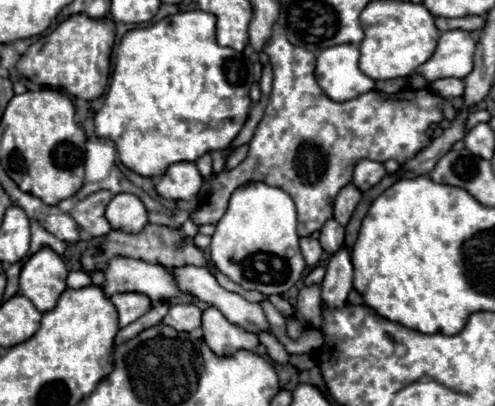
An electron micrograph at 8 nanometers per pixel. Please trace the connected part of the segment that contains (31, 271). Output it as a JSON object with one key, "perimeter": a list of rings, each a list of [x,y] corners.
{"perimeter":[[[42,248],[28,258],[20,272],[20,294],[30,298],[40,312],[50,312],[66,290],[66,276],[62,258],[54,250]]]}

